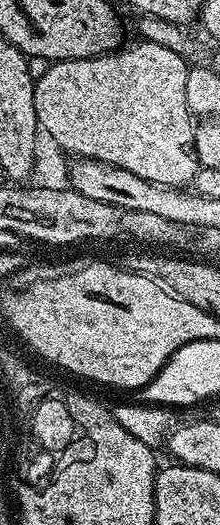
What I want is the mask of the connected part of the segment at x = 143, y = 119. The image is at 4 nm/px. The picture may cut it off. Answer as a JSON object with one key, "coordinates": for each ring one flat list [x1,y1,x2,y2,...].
{"coordinates":[[137,40,130,50,122,48,97,58,72,58,66,62,52,63,47,72,33,83,37,125,44,133,46,130,50,140,62,146,69,156,115,164,115,168,127,168,127,172,157,185,188,187,199,173,193,143,195,118,187,108,187,76,190,69,190,63,171,52,171,48,144,40]]}

